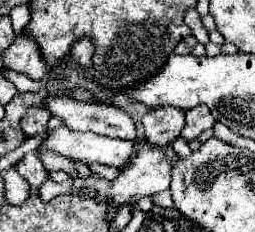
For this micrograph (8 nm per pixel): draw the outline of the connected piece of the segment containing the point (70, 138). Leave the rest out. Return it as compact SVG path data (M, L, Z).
M67 126L51 130L39 148L57 152L59 156L65 156L73 162L99 162L115 168L125 166L133 154L133 144L127 140L97 136L93 132L73 132Z

